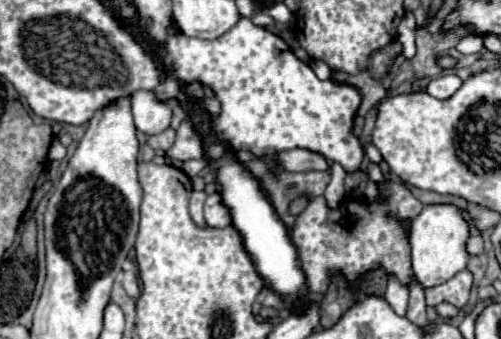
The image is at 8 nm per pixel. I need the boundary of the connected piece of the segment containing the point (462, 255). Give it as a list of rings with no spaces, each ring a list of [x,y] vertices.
[[[427,205],[421,215],[411,223],[411,249],[413,249],[413,271],[423,287],[449,281],[457,271],[469,263],[467,239],[469,223],[463,219],[461,209],[455,205]]]

